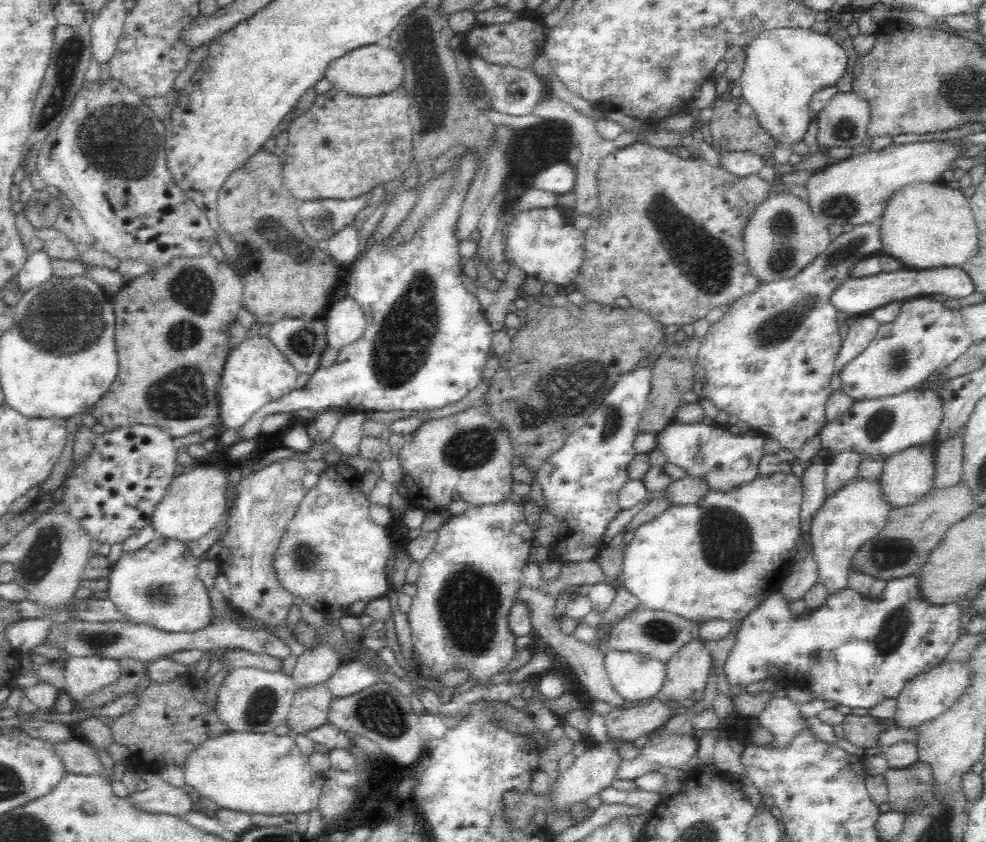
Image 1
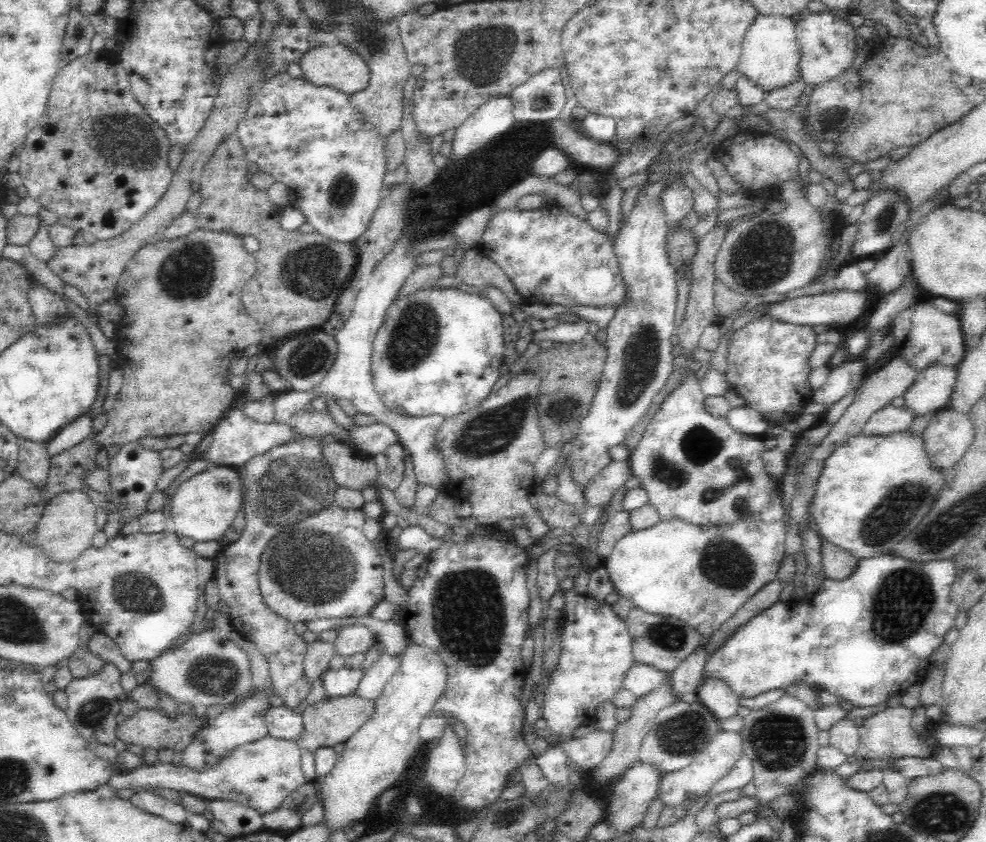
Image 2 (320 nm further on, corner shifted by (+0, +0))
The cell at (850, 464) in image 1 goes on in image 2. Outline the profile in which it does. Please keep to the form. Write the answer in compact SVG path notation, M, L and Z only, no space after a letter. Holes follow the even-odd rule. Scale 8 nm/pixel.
M892 404L877 410L864 423L862 432L864 436L890 436L905 432L914 420L913 416L903 407L895 407Z

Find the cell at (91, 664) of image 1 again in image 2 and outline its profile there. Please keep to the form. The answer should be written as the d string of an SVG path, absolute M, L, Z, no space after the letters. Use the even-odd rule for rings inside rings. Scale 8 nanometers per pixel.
M106 661L98 672L90 676L73 678L65 688L68 697L68 708L65 713L76 731L86 741L110 746L114 744L117 728L116 714L121 712L122 704L128 699L120 681L122 674L114 664Z

